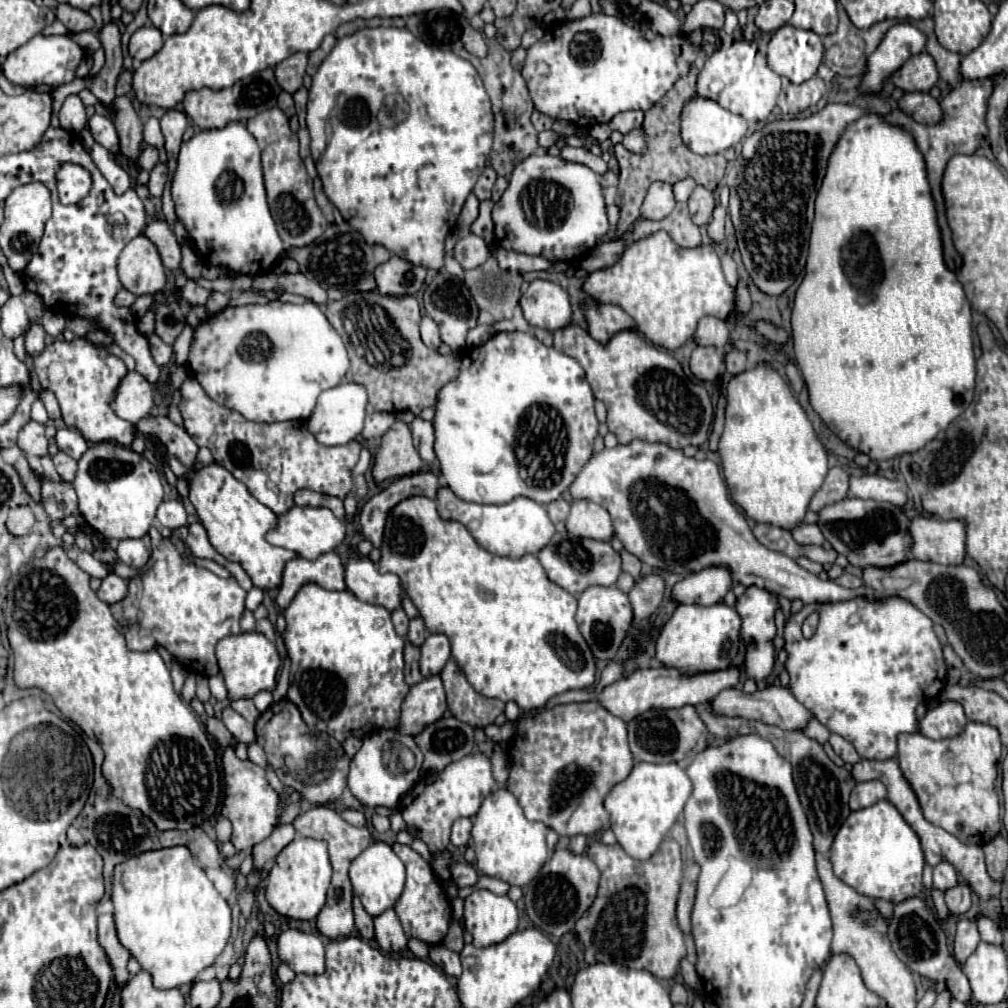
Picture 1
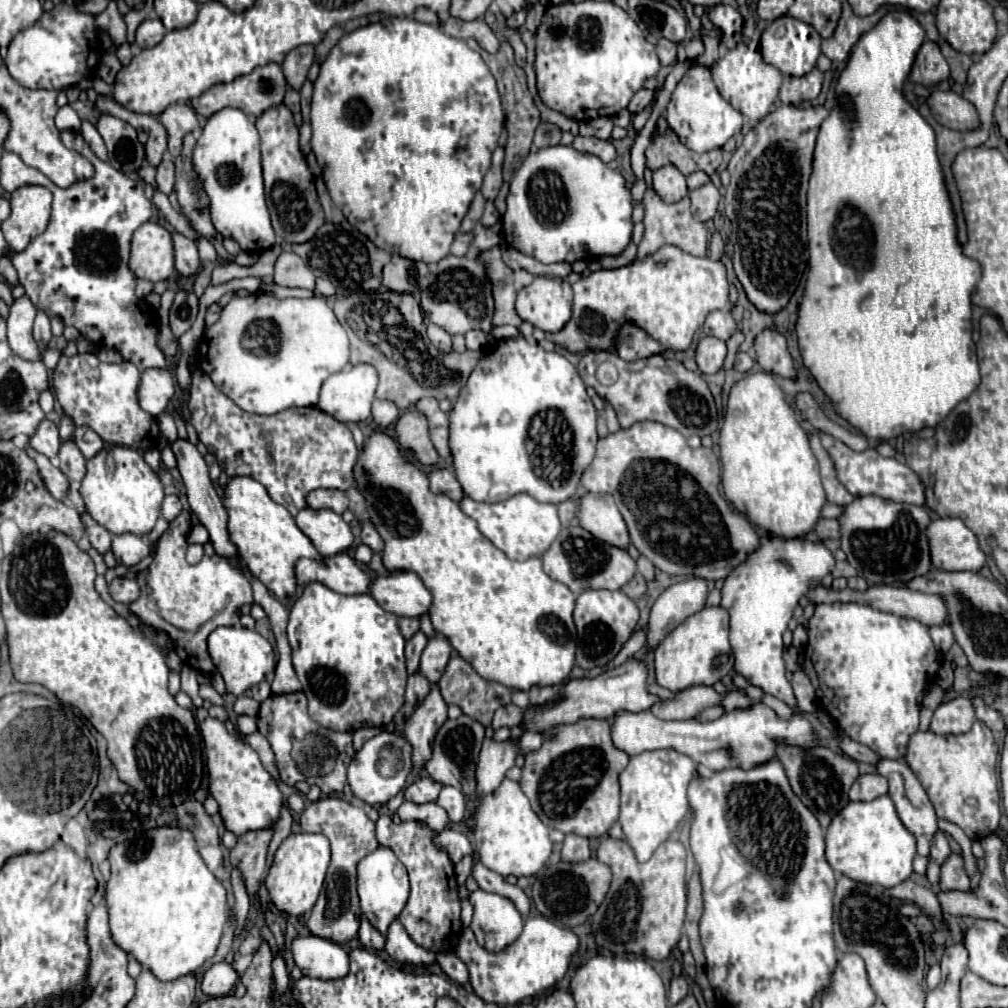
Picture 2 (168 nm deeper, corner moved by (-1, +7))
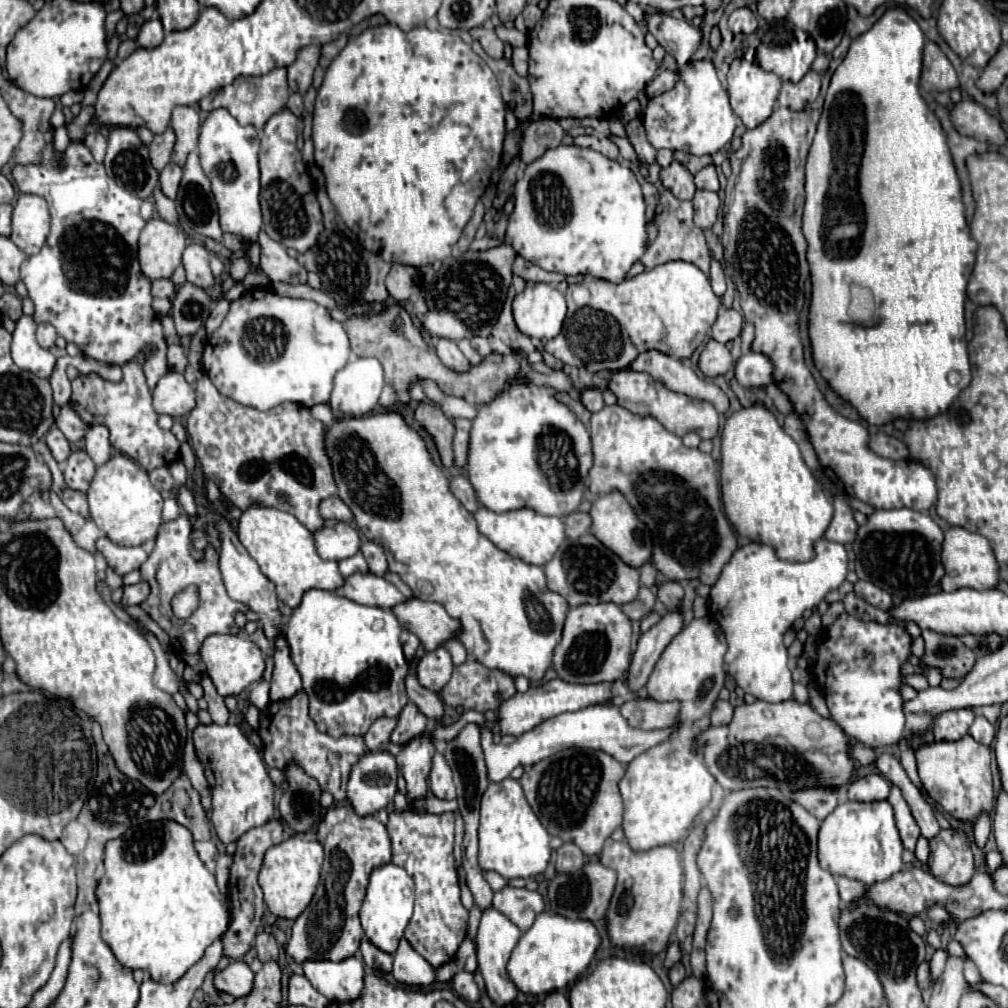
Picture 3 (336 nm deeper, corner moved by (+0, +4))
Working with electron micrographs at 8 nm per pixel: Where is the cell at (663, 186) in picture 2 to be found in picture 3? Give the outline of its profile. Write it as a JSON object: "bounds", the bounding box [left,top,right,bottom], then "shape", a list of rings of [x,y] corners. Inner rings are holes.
{"bounds":[660,161,696,199],"shape":[[[672,161],[670,167],[662,169],[660,179],[666,189],[670,189],[678,199],[692,199],[696,185],[694,185],[694,175],[678,161]]]}

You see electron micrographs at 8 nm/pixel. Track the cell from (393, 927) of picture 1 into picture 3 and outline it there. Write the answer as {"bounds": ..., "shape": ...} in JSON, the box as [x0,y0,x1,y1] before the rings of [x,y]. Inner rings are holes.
{"bounds":[394,939,436,987],"shape":[[[402,939],[398,945],[398,951],[394,955],[394,979],[404,985],[418,985],[428,987],[436,979],[436,971],[430,967],[430,963],[418,955],[412,945]]]}

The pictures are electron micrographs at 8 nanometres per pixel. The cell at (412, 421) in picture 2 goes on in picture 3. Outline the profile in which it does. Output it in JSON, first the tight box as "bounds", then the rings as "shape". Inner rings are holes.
{"bounds":[416,401,454,469],"shape":[[[432,401],[420,403],[416,409],[416,421],[428,429],[428,433],[434,437],[440,459],[446,469],[454,465],[454,449],[452,449],[452,439],[454,439],[454,423],[450,417],[444,415],[444,411],[434,405]]]}

